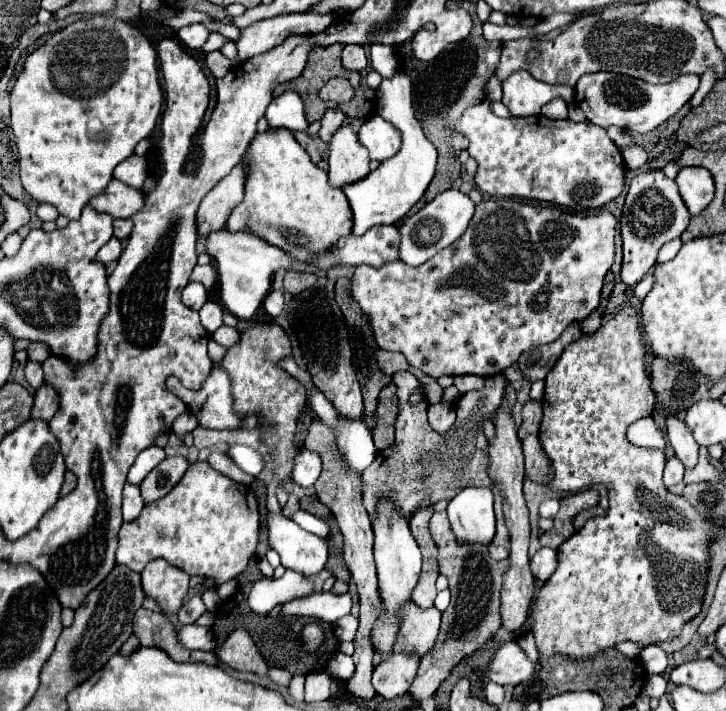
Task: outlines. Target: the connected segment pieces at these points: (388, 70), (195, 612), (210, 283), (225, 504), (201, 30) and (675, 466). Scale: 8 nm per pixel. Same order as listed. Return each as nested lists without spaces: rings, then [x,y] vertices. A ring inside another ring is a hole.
[[[371,45],[371,65],[373,69],[381,75],[381,77],[389,77],[395,71],[395,49],[387,47],[387,45]]]
[[[195,595],[195,597],[191,597],[189,601],[185,601],[183,611],[179,611],[179,621],[181,621],[183,625],[187,625],[187,623],[195,623],[195,619],[201,617],[203,613],[205,613],[205,605],[203,605],[201,597]]]
[[[197,265],[193,269],[193,275],[190,275],[190,281],[203,283],[207,290],[212,289],[217,284],[217,279],[217,271],[211,265],[205,265],[205,267]]]
[[[197,461],[189,465],[187,473],[177,483],[177,487],[171,489],[171,493],[167,493],[163,499],[145,505],[141,515],[133,523],[123,523],[123,527],[119,529],[117,565],[125,565],[131,571],[141,573],[149,561],[165,559],[169,565],[185,571],[187,575],[209,577],[219,585],[243,573],[243,569],[249,563],[249,557],[255,553],[257,539],[259,539],[259,511],[253,491],[221,475],[207,461]]]
[[[187,25],[187,27],[181,27],[177,31],[179,39],[189,47],[189,49],[201,49],[209,37],[207,29],[203,25]]]
[[[671,457],[671,459],[667,461],[667,465],[665,465],[665,475],[663,475],[665,487],[669,489],[669,487],[677,485],[677,483],[683,479],[683,471],[685,471],[683,463],[681,463],[677,457]]]

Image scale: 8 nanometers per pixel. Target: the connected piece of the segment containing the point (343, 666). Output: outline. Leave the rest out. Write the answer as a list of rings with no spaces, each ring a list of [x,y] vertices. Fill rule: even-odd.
[[[337,652],[330,659],[326,666],[326,672],[332,673],[335,678],[346,681],[350,679],[354,673],[355,664],[351,656]]]

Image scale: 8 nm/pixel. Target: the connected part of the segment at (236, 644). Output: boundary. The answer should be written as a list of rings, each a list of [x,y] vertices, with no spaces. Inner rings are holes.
[[[235,629],[225,639],[225,643],[215,651],[215,655],[223,663],[227,663],[229,667],[239,669],[239,671],[253,671],[257,675],[267,675],[267,671],[269,671],[265,659],[257,651],[253,639],[249,637],[249,633],[245,629]]]

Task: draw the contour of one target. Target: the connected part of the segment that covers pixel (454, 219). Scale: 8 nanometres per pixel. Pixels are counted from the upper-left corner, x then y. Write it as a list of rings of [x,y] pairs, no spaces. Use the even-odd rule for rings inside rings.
[[[447,189],[441,195],[437,195],[423,209],[411,215],[399,229],[401,231],[401,261],[407,265],[421,265],[427,259],[431,259],[439,249],[455,243],[465,233],[473,217],[473,211],[475,211],[475,203],[469,199],[469,195],[461,193],[459,189]],[[431,227],[441,229],[441,237],[437,239],[437,243],[431,243]]]

